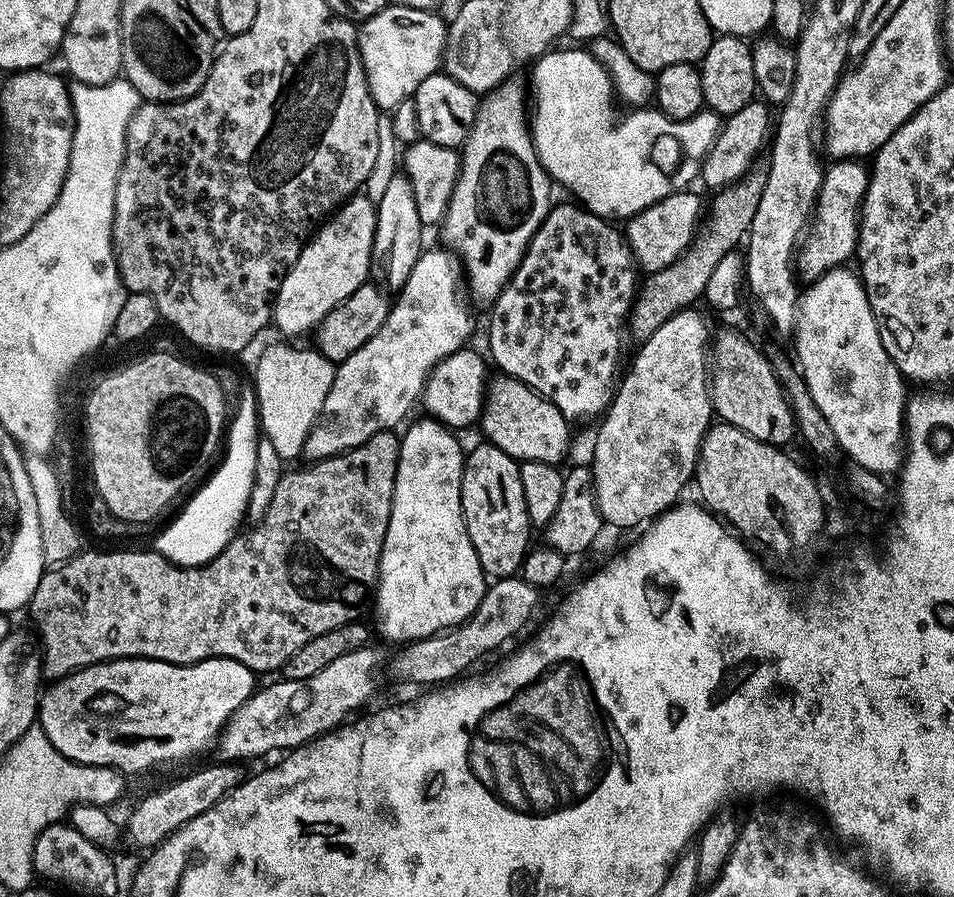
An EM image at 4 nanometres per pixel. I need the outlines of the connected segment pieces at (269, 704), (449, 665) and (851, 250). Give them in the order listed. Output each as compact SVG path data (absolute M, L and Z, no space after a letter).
M371 646L355 648L342 658L334 658L326 670L318 670L318 674L301 680L277 679L277 684L268 684L253 692L252 697L228 720L228 725L220 733L218 741L219 759L224 762L241 762L240 760L256 760L259 756L268 756L279 748L291 750L318 738L324 732L331 732L340 727L353 714L359 713L364 703L376 692L376 675L380 672L380 652Z
M519 575L493 579L485 587L482 602L478 602L470 619L435 636L413 640L401 647L404 649L392 660L393 678L404 684L443 686L463 677L475 660L482 659L491 648L506 643L511 636L523 630L524 623L535 614L540 596L538 589L527 584Z
M859 159L838 160L827 165L820 197L816 199L816 211L810 221L810 231L798 248L798 276L805 285L814 283L819 276L832 268L842 268L848 259L856 256L856 244L860 241L860 209L864 207L864 195L868 189L869 169Z

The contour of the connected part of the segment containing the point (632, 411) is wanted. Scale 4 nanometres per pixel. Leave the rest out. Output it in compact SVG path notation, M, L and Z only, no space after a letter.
M693 306L690 308L683 308L680 312L675 312L672 317L666 322L662 322L662 326L658 326L658 330L654 330L654 334L650 334L650 338L646 341L643 341L639 345L640 349L636 352L636 357L632 360L632 369L627 372L626 375L619 381L618 387L614 393L614 399L608 409L607 412L603 413L602 419L599 421L600 429L596 432L596 445L592 448L592 461L590 461L590 467L592 469L592 478L596 485L596 503L600 505L600 515L602 517L603 523L605 525L613 524L616 528L632 528L635 524L643 525L645 522L651 522L656 519L657 516L660 515L661 512L667 512L669 508L673 507L677 503L676 495L679 494L680 491L683 490L684 487L689 487L690 481L695 477L696 474L696 459L700 456L700 447L702 446L702 442L704 441L705 434L708 433L709 428L712 427L714 423L714 413L712 410L712 393L710 391L710 352L709 352L709 344L714 336L714 328L711 328L708 325L708 320L703 316L702 313L699 312L699 307Z

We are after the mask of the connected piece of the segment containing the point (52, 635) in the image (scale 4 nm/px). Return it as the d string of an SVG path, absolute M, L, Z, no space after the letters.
M395 431L376 432L362 446L352 448L348 452L344 452L340 456L331 456L329 460L315 461L308 468L296 468L285 471L282 482L278 482L278 490L274 490L274 498L270 501L270 510L266 510L266 514L259 517L256 529L244 537L243 534L237 534L232 537L231 542L218 553L215 558L208 564L202 564L198 568L182 568L175 564L171 564L164 556L155 550L149 552L83 552L77 551L75 554L69 555L68 559L57 563L55 566L49 567L44 573L44 577L38 582L38 590L34 590L32 602L30 605L30 613L32 612L32 620L36 623L35 635L38 637L38 648L42 653L42 672L49 681L55 682L62 677L74 672L80 671L82 668L90 668L93 666L107 665L110 660L125 660L126 658L138 658L141 656L144 660L161 660L162 662L170 662L171 664L197 664L203 660L210 658L230 658L242 662L242 666L246 666L251 672L263 674L263 672L279 673L284 667L284 663L290 659L293 654L298 654L298 650L302 650L302 646L306 646L306 642L310 642L313 638L318 638L318 634L326 634L335 628L341 628L343 624L351 624L361 619L360 611L363 610L363 600L370 596L370 589L375 585L376 577L380 575L380 555L382 554L382 546L386 538L386 530L388 529L388 521L392 519L392 495L394 494L394 482L396 481L396 467L398 466L398 458L400 457L400 436Z

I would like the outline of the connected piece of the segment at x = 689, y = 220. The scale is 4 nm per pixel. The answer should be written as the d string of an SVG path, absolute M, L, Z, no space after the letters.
M692 191L676 192L627 221L626 239L632 246L637 265L643 271L645 268L645 273L666 270L684 252L688 251L692 241L695 240L698 225L702 220L702 212L700 216L700 196Z

